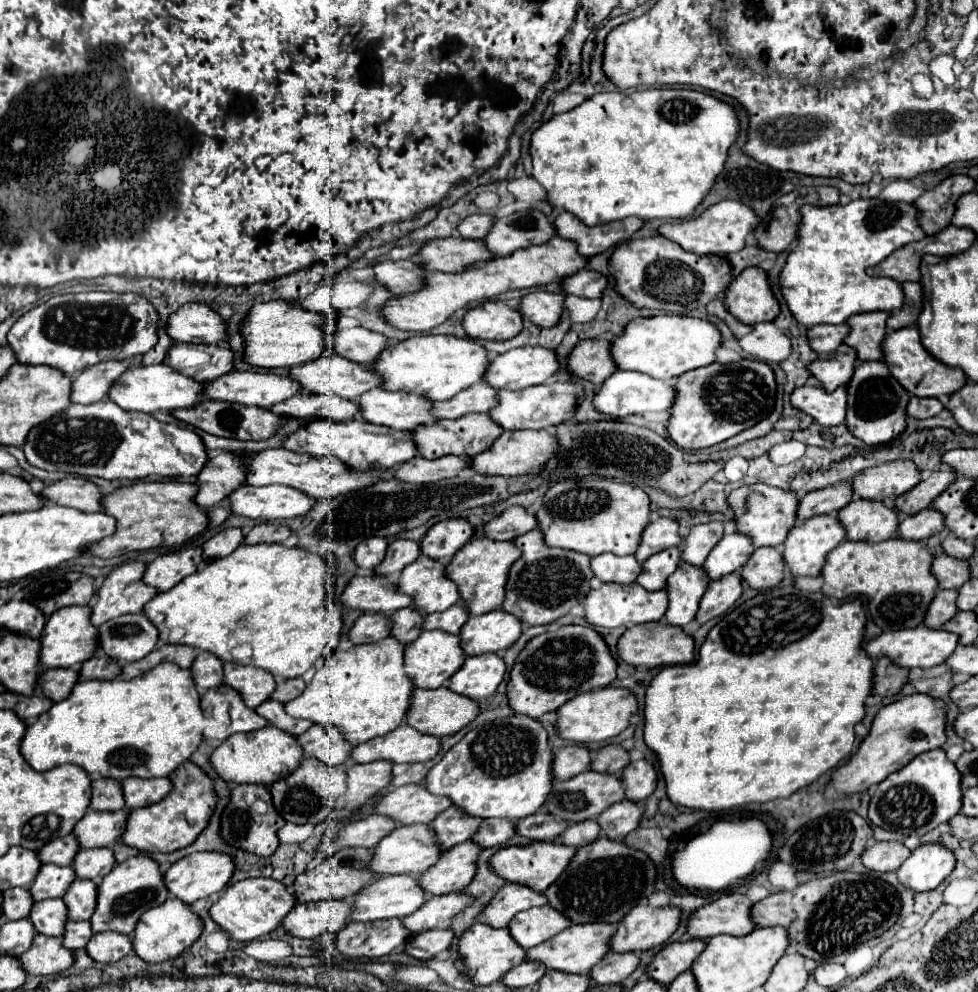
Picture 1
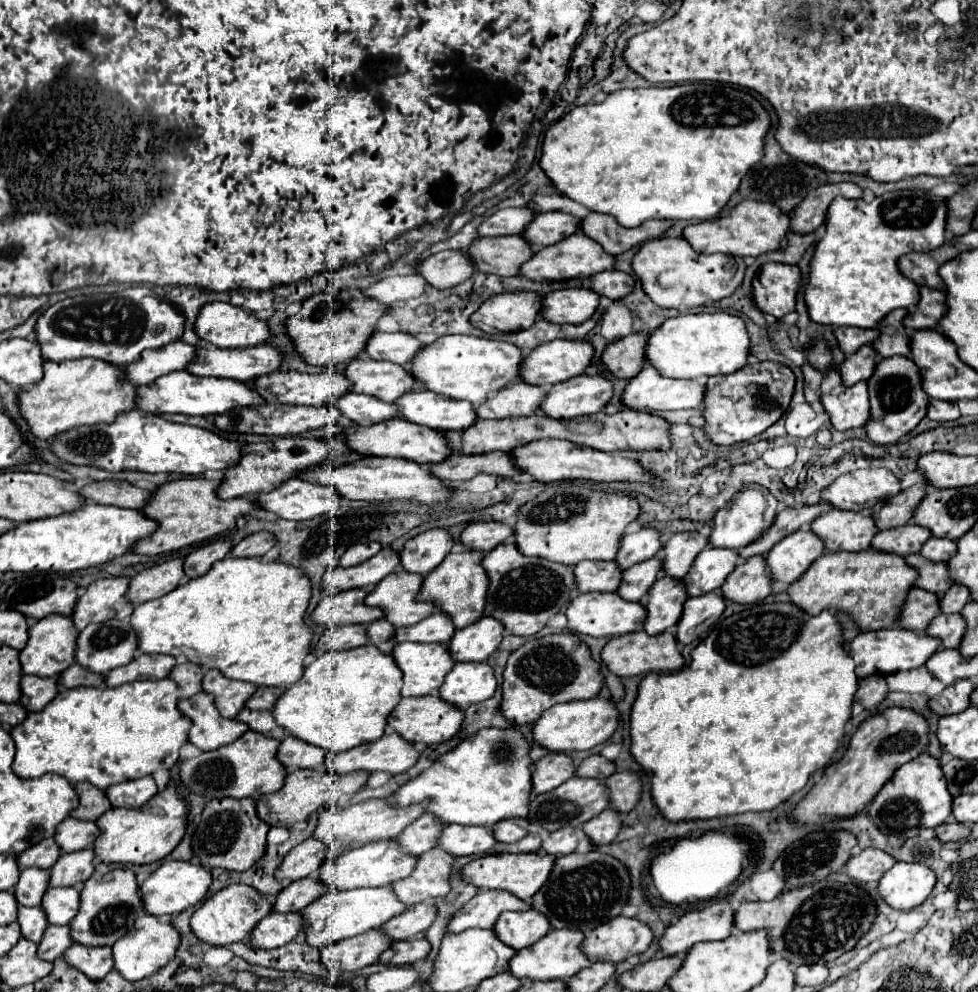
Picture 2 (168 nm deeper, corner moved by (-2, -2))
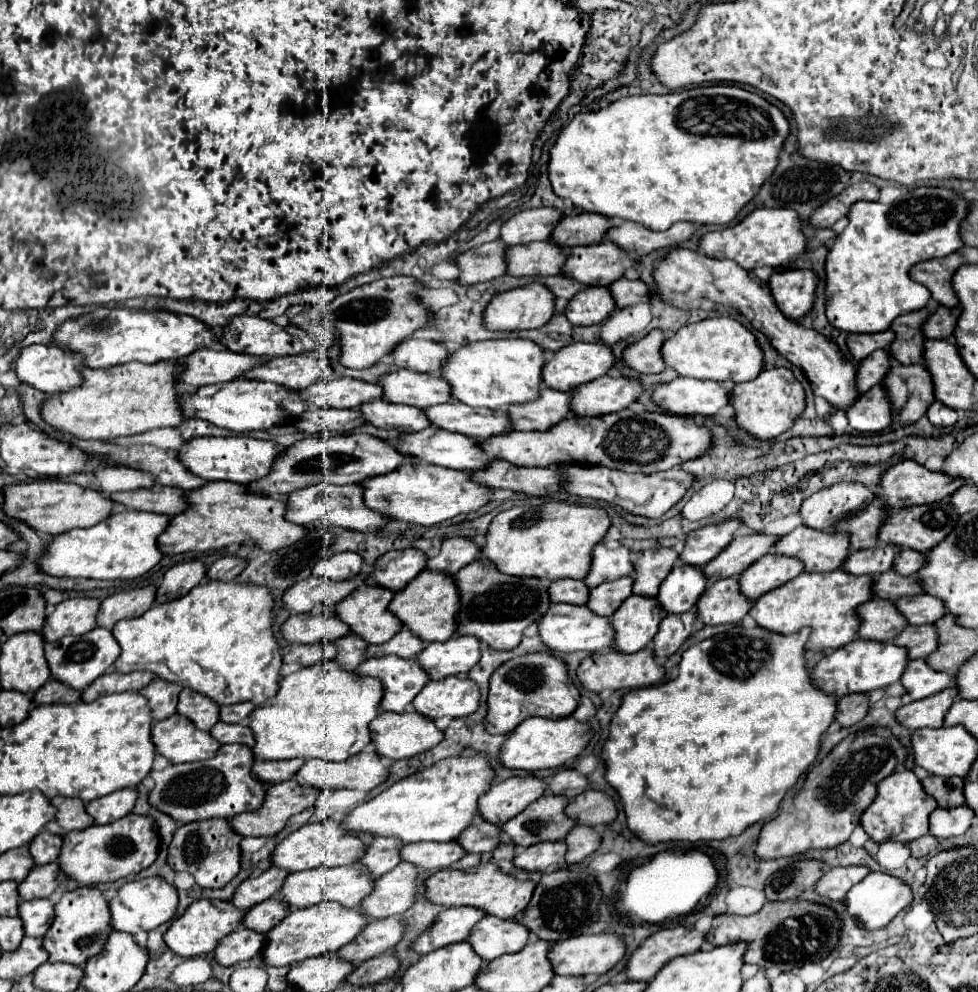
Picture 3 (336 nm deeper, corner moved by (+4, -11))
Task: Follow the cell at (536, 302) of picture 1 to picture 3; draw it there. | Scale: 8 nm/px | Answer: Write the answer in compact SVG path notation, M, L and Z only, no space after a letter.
M586 287L576 293L568 307L566 317L572 325L596 325L602 323L616 309L616 301L608 287Z

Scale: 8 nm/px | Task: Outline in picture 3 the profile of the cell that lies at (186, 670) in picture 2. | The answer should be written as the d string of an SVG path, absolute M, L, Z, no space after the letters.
M154 679L150 685L140 689L140 695L148 699L148 707L152 709L152 719L162 721L176 713L176 697L180 693L180 687L168 685L168 681Z

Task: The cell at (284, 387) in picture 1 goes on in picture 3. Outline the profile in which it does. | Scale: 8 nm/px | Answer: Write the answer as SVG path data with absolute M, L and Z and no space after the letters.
M352 377L320 381L318 385L304 389L304 393L308 393L308 401L312 401L318 407L340 407L340 409L352 409L368 401L382 399L380 385Z

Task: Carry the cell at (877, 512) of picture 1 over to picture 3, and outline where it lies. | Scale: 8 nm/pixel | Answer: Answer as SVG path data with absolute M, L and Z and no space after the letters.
M800 525L792 533L780 537L772 551L776 555L800 559L808 573L834 571L848 557L848 535L826 533Z

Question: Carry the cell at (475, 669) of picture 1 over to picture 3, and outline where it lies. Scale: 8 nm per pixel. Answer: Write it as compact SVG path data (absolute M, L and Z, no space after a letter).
M448 677L444 681L428 681L412 701L416 713L438 717L466 717L480 705L480 693L474 681L462 677Z

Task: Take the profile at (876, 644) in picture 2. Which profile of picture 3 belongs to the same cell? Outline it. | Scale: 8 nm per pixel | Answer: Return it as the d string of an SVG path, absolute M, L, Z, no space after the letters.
M854 639L848 645L834 649L830 655L826 653L814 667L810 679L812 683L828 695L836 695L838 699L850 693L870 693L874 689L888 687L900 679L904 673L904 665L908 663L908 653L894 643L876 643Z

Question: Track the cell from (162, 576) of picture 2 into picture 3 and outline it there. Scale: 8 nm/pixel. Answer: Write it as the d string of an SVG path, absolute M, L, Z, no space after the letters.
M148 585L134 591L120 591L106 597L96 615L96 625L104 629L112 629L120 619L140 617L154 603L156 585Z

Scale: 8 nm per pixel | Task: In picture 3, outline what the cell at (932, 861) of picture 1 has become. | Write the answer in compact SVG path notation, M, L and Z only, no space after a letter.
M870 873L860 883L856 883L844 897L844 907L852 919L862 923L866 929L880 929L888 925L898 911L912 903L912 891L900 879L886 873Z

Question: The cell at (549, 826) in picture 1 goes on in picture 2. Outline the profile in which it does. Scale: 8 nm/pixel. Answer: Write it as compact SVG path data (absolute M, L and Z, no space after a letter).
M526 818L516 820L502 820L502 824L494 824L494 834L498 842L516 842L522 840L530 830L530 822Z

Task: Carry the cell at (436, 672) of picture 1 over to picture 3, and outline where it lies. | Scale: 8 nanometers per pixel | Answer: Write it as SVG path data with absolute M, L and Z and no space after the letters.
M396 655L366 659L354 673L358 677L376 677L382 683L384 695L380 709L392 713L404 713L420 689L430 681L416 659L400 659Z

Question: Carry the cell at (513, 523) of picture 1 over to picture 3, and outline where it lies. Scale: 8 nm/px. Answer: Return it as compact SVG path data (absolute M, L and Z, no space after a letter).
M452 537L442 543L442 551L438 557L428 559L426 569L444 571L446 575L454 575L464 565L476 561L478 555L480 555L480 545L476 545L464 537Z

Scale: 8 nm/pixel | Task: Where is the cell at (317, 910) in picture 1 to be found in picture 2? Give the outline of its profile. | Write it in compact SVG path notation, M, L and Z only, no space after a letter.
M272 912L270 916L258 922L258 928L250 934L250 942L256 948L278 948L284 946L304 934L304 918L302 912L288 912L278 914Z

